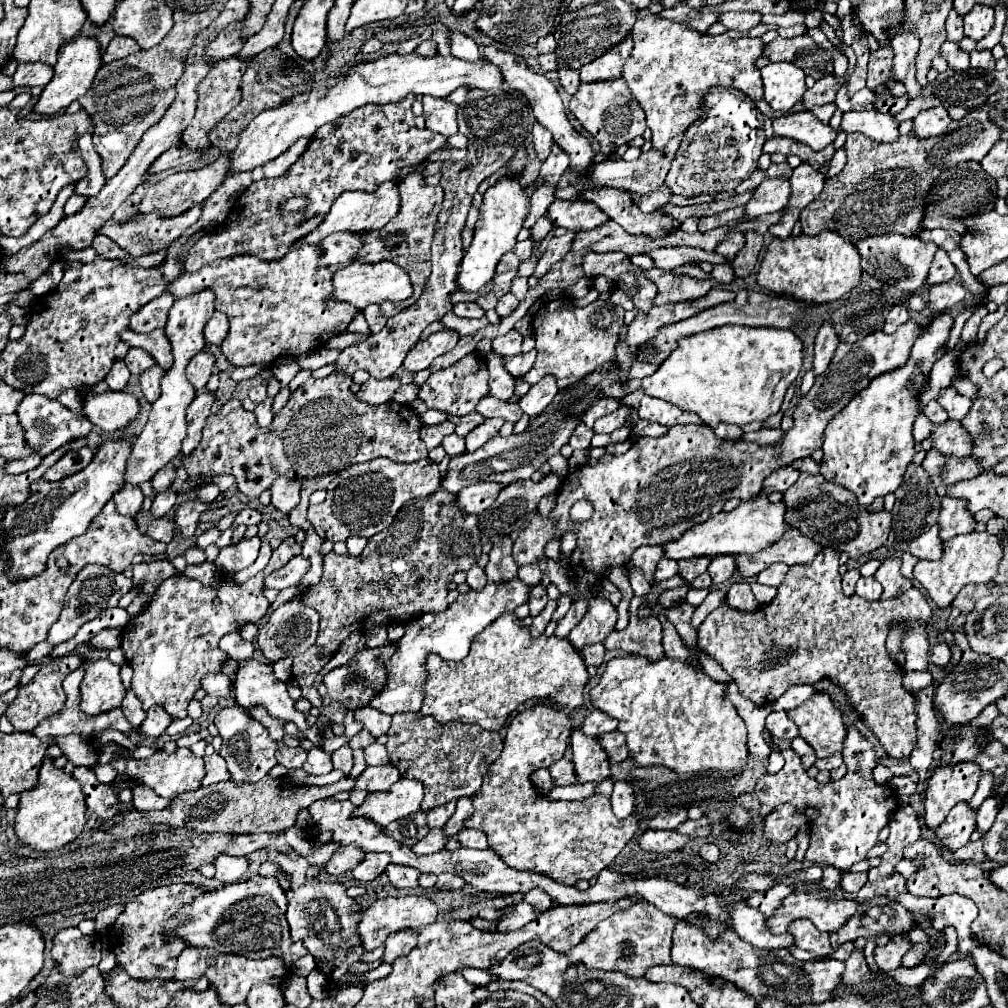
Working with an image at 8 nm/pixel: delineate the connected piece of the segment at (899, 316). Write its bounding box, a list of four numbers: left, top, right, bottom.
[883,306,911,334]

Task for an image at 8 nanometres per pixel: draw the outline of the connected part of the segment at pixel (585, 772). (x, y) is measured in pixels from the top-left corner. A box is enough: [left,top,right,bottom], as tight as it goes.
[571,728,609,782]

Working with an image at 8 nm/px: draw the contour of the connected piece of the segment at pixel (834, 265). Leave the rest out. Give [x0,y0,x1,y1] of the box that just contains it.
[757,230,861,306]

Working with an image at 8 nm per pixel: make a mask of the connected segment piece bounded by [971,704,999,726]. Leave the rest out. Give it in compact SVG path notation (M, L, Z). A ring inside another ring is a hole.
M989 704L989 706L971 722L971 726L989 726L997 716L999 716L997 706L995 706L995 704Z

